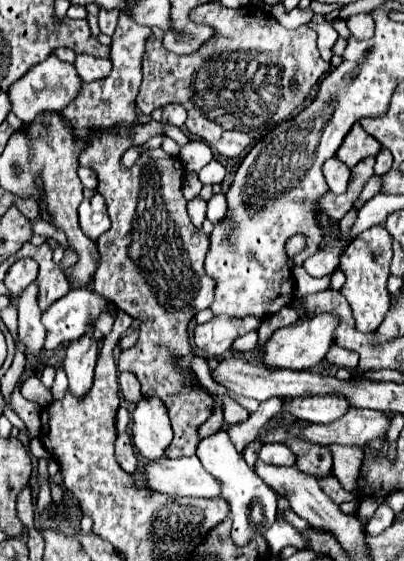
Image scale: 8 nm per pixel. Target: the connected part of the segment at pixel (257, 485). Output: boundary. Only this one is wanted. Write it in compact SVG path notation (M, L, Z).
M219 431L219 433L203 439L199 443L197 457L201 459L205 471L211 473L221 483L221 495L229 501L229 507L231 507L231 517L233 517L231 535L233 535L233 541L237 545L245 545L247 541L251 541L251 533L255 531L255 525L251 521L251 509L255 505L259 505L261 511L263 511L263 517L265 517L263 529L267 529L267 525L271 525L275 521L277 499L279 499L277 493L249 469L249 465L245 463L241 453L235 449L235 445L231 443L231 439L229 439L229 435L225 431Z

